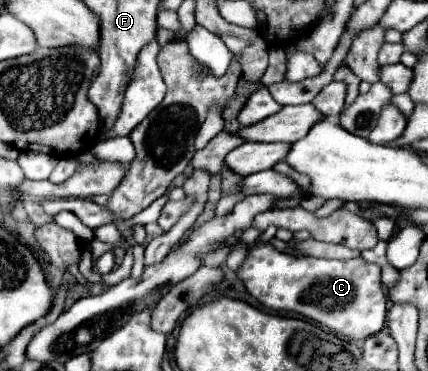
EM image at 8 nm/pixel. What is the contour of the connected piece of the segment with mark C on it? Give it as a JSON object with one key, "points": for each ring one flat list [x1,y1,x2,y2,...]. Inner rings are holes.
{"points":[[262,244,244,260,238,278,266,308,296,312,346,338,364,340,382,330,386,320,386,292,380,282,380,266,362,258,324,260,314,256,290,256]]}

